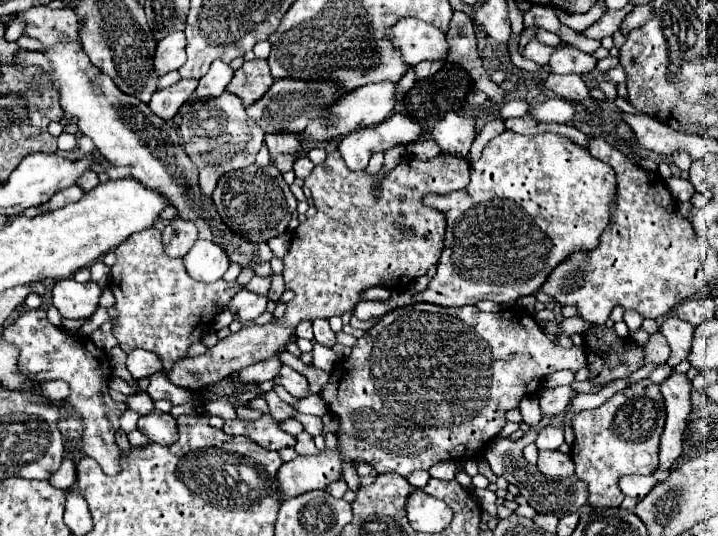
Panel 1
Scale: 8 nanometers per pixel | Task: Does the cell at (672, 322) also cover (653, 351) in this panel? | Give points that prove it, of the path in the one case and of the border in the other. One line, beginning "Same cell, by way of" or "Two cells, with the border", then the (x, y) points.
Two cells, with the border (659, 334), (665, 336), (665, 341), (667, 341), (671, 348), (671, 354), (668, 358), (667, 363)

